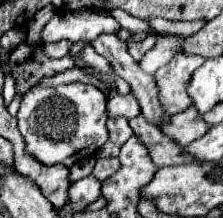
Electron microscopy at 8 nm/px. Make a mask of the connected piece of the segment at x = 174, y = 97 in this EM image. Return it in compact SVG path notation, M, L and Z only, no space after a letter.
M178 53L168 65L160 67L154 73L160 89L160 103L164 105L164 111L168 111L168 117L192 105L192 97L188 95L188 83L194 69L200 67L204 61L206 59L200 55Z

